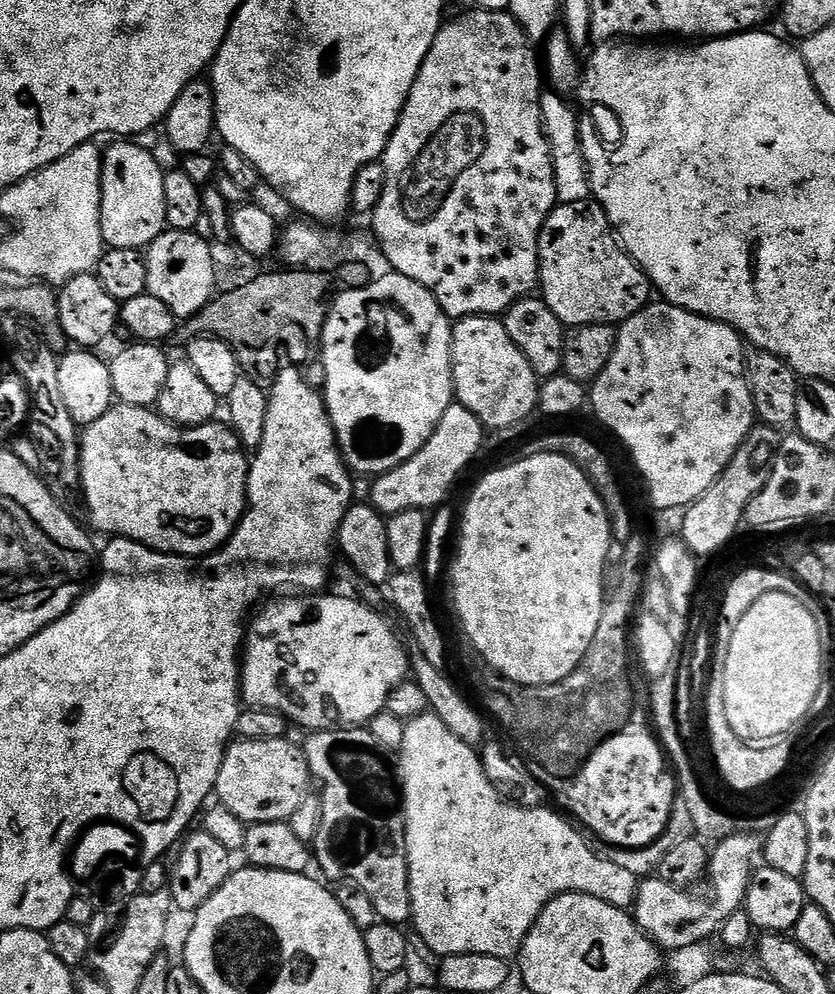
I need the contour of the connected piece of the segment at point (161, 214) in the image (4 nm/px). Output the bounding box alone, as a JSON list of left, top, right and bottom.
[100,138,166,249]

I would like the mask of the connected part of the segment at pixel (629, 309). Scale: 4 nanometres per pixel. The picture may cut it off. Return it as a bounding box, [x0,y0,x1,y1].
[538,198,654,328]

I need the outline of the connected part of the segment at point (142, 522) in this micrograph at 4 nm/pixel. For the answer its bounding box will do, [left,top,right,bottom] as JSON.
[79,403,249,558]

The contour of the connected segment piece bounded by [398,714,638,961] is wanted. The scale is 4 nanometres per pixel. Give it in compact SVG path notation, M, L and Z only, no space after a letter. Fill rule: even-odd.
M425 714L407 721L398 759L398 788L402 793L412 903L411 923L416 924L415 935L424 940L437 957L490 954L490 958L511 961L519 957L520 947L542 910L555 896L567 892L586 894L625 910L635 905L638 878L630 874L630 870L598 855L595 847L584 841L585 833L559 811L551 812L548 806L522 808L500 796L482 770L477 749L462 742L462 738L451 732L442 718Z

